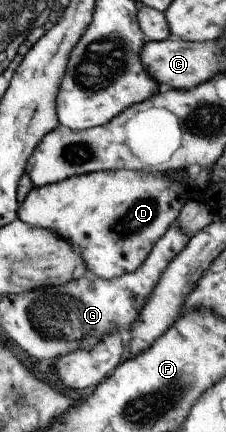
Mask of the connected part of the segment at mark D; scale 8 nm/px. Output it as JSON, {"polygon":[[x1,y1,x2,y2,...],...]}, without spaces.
{"polygon":[[129,170,95,171,33,187,19,203,17,219,29,226,51,230,71,246,77,246,85,270,93,273,97,279,113,280,137,270,151,252,153,244,157,243,169,226,177,223,179,210,187,200,183,194,185,189,186,186,175,184,173,178,167,178,164,174]]}

